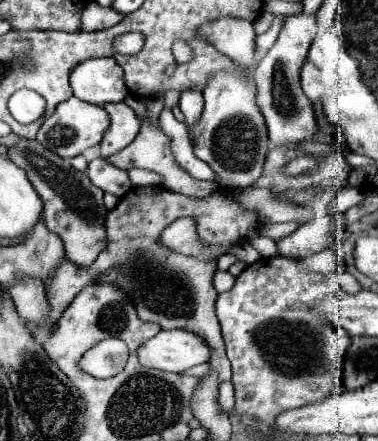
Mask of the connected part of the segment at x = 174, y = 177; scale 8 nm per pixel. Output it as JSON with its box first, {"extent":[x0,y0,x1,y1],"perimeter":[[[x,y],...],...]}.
{"extent":[108,94,218,198],"perimeter":[[[130,94],[126,100],[124,100],[136,114],[142,116],[142,128],[136,136],[136,140],[132,144],[128,144],[124,150],[120,150],[118,154],[110,156],[108,162],[112,162],[114,166],[120,166],[122,170],[130,170],[130,168],[144,168],[144,170],[152,170],[152,172],[158,172],[162,178],[164,178],[164,188],[172,190],[172,192],[178,192],[178,194],[186,194],[186,196],[194,196],[194,198],[204,198],[208,194],[212,194],[218,184],[216,182],[202,182],[202,180],[196,180],[192,178],[188,172],[184,172],[178,162],[174,160],[172,156],[172,150],[170,150],[170,140],[168,136],[160,130],[160,128],[152,128],[148,118],[146,118],[146,104],[142,98],[136,98],[134,94]]]}

